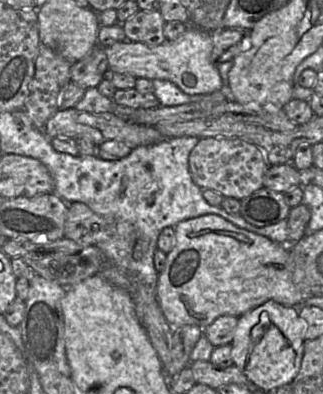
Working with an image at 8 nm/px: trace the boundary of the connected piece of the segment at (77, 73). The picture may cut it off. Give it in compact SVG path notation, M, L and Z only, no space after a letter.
M96 45L82 60L71 66L70 79L84 89L97 88L99 83L109 77L109 66L104 47Z

